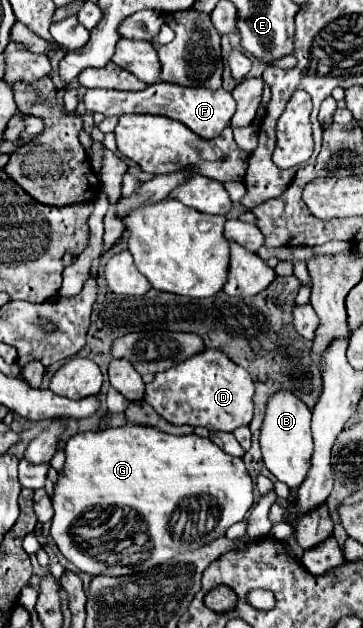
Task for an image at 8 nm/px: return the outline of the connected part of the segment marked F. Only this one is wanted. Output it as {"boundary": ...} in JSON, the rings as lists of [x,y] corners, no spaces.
{"boundary":[[[154,83],[142,91],[114,91],[114,89],[88,89],[82,97],[82,103],[88,113],[104,113],[104,115],[124,115],[124,113],[156,113],[172,117],[192,129],[196,135],[214,139],[228,127],[234,111],[236,101],[234,97],[224,91],[210,91],[204,87],[182,87],[174,83]]]}

